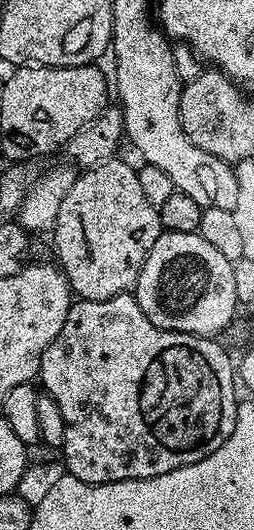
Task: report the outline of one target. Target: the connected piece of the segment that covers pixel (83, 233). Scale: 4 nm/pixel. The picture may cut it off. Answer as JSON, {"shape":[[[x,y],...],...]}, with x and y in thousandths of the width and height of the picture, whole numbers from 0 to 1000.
{"shape":[[[449,300],[299,328],[232,389],[224,425],[205,432],[201,449],[224,460],[220,491],[272,530],[276,547],[327,568],[417,568],[476,553],[508,553],[535,540],[547,511],[634,438],[622,389],[579,383],[547,353],[539,323],[472,300]]]}

